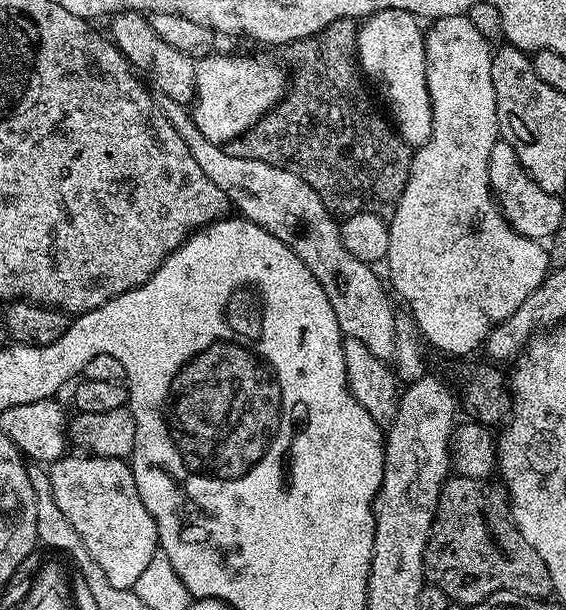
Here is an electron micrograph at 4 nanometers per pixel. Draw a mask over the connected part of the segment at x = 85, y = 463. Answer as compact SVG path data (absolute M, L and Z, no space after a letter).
M72 454L57 459L48 471L54 499L114 589L135 588L150 557L158 550L158 540L156 522L142 505L142 497L138 497L131 466L122 459Z

